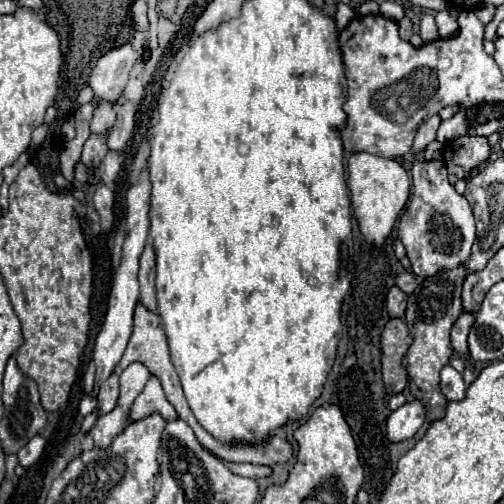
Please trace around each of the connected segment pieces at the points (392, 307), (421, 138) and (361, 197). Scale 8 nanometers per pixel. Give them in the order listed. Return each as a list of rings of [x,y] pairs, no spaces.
[[[392,286],[386,294],[386,308],[388,308],[388,314],[390,316],[404,316],[404,310],[406,310],[406,294],[398,288],[398,286]]]
[[[434,114],[434,116],[430,116],[430,118],[418,128],[418,134],[416,134],[416,140],[414,140],[414,148],[412,148],[414,152],[424,150],[432,140],[436,140],[436,130],[438,130],[440,122],[442,122],[442,118],[440,118],[438,114]]]
[[[368,152],[352,154],[348,160],[348,190],[354,208],[354,216],[358,220],[360,232],[370,244],[382,246],[388,234],[392,232],[402,208],[410,196],[410,176],[408,172],[394,160],[384,156],[374,156]]]

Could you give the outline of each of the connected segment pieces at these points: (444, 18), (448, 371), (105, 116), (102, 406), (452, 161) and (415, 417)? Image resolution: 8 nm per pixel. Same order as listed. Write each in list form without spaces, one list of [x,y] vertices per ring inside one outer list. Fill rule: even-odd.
[[[442,10],[442,12],[436,14],[436,26],[438,26],[438,34],[440,34],[442,38],[450,36],[450,34],[458,28],[456,20],[454,20],[446,10]]]
[[[446,364],[440,370],[440,390],[448,400],[462,400],[466,392],[466,384],[462,380],[462,374],[456,372],[450,364]]]
[[[100,100],[96,104],[96,110],[94,110],[94,118],[90,122],[90,130],[94,134],[102,134],[106,130],[112,128],[116,120],[116,112],[114,112],[114,102],[108,102],[108,100]]]
[[[112,374],[106,384],[100,388],[100,394],[98,394],[98,416],[104,416],[108,414],[114,406],[116,406],[116,400],[118,400],[118,376]]]
[[[460,136],[454,142],[450,142],[442,152],[452,184],[460,178],[470,176],[470,172],[482,162],[486,162],[488,156],[490,144],[484,136]]]
[[[412,400],[406,402],[404,406],[400,406],[398,410],[394,410],[386,422],[388,428],[388,438],[392,442],[402,442],[406,438],[412,438],[418,428],[422,426],[426,416],[424,404],[420,400]]]

